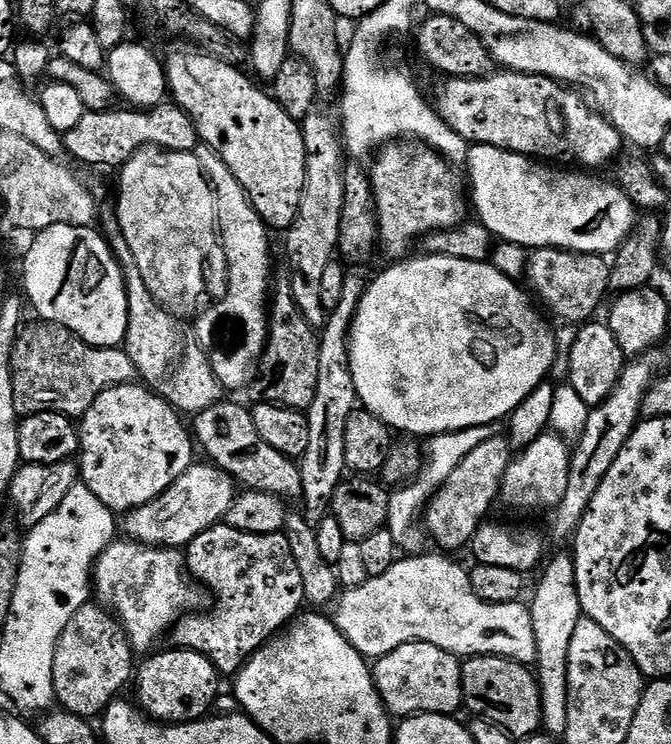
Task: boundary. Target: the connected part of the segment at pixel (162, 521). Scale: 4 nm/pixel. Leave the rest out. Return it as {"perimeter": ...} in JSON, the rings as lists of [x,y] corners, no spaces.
{"perimeter":[[[211,462],[193,463],[192,467],[186,470],[186,474],[182,474],[182,478],[178,478],[176,484],[172,484],[158,498],[154,498],[150,502],[146,502],[142,506],[133,508],[127,513],[124,528],[129,537],[133,540],[139,540],[142,544],[154,544],[161,548],[174,548],[177,550],[183,549],[191,544],[193,538],[198,534],[202,534],[207,528],[213,528],[215,524],[221,523],[227,517],[232,500],[238,495],[237,485],[227,472],[221,468],[217,468]]]}

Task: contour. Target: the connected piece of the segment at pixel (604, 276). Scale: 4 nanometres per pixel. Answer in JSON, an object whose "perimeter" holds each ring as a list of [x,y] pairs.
{"perimeter":[[[538,248],[528,257],[526,280],[532,283],[531,291],[538,300],[540,295],[541,305],[544,303],[558,319],[565,320],[565,325],[580,326],[595,317],[592,315],[599,310],[604,296],[609,295],[610,264],[603,256],[568,252],[565,248]]]}

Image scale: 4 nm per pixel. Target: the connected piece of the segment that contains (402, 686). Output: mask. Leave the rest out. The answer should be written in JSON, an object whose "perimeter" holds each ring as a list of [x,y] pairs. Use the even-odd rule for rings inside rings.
{"perimeter":[[[417,640],[398,646],[398,650],[379,657],[374,664],[376,688],[379,689],[381,699],[389,713],[396,718],[407,718],[421,712],[455,713],[457,711],[455,708],[464,704],[463,674],[461,657],[433,644],[418,642]]]}

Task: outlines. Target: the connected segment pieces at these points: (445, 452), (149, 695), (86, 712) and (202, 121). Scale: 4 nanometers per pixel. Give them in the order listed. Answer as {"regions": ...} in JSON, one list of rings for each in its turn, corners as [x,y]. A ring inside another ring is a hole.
{"regions":[[[[473,424],[467,428],[458,428],[454,432],[443,432],[441,436],[433,436],[427,441],[426,463],[423,465],[420,475],[415,480],[410,480],[407,484],[397,487],[389,498],[389,518],[386,528],[394,536],[397,549],[404,551],[405,548],[405,553],[408,554],[416,554],[423,549],[420,547],[423,546],[424,540],[426,544],[426,532],[422,527],[422,517],[424,509],[428,507],[428,501],[450,478],[450,474],[454,474],[454,470],[458,470],[458,462],[462,462],[462,458],[466,458],[466,454],[470,454],[470,450],[482,446],[482,442],[486,442],[486,438],[490,438],[492,435],[494,435],[493,425]]],[[[169,648],[164,652],[161,650],[155,651],[152,655],[149,655],[141,666],[136,670],[136,677],[134,684],[139,687],[138,699],[139,707],[145,712],[145,715],[158,721],[159,723],[191,723],[193,720],[201,719],[205,717],[207,712],[217,703],[221,690],[220,683],[222,683],[222,677],[212,660],[208,656],[202,654],[200,651],[190,650],[189,648]]],[[[99,603],[84,604],[70,618],[70,626],[62,630],[54,654],[54,688],[59,707],[85,718],[99,717],[133,679],[132,656],[134,649],[123,623]]],[[[190,50],[192,52],[172,52],[168,58],[166,56],[166,69],[167,69],[167,81],[168,89],[171,99],[176,105],[183,110],[186,115],[194,122],[196,132],[200,135],[201,141],[207,147],[213,148],[220,157],[222,162],[226,162],[226,166],[230,166],[230,174],[234,174],[234,178],[238,178],[238,182],[242,186],[242,190],[246,190],[246,194],[250,198],[250,202],[254,206],[254,210],[264,219],[265,224],[269,229],[286,230],[294,222],[294,218],[298,214],[298,206],[302,202],[302,190],[304,189],[304,183],[306,182],[306,146],[304,145],[304,134],[301,125],[294,118],[290,118],[289,114],[286,114],[286,110],[282,108],[275,100],[272,94],[263,92],[259,88],[259,83],[251,84],[246,77],[243,76],[241,69],[234,65],[228,65],[226,62],[222,62],[218,57],[209,56],[207,53],[201,50]]]]}

